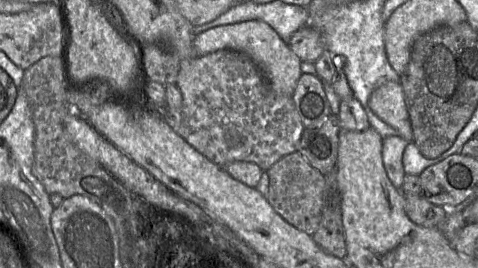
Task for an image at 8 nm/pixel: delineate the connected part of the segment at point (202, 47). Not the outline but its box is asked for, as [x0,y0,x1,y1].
[193,20,302,97]

